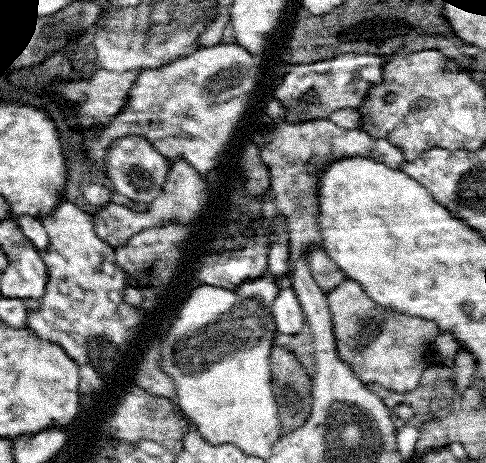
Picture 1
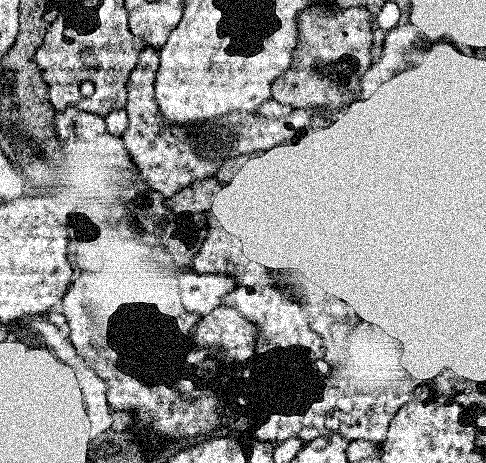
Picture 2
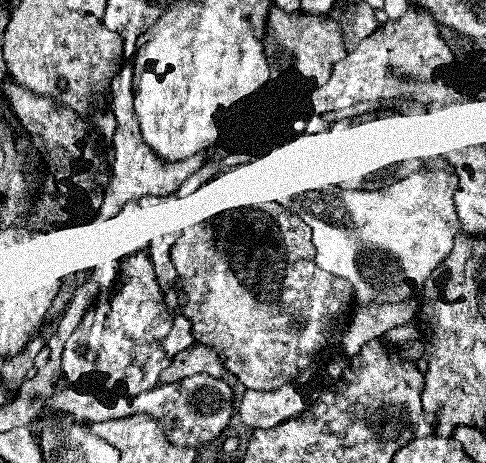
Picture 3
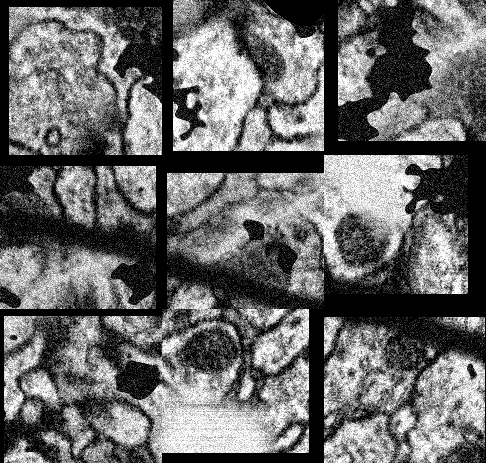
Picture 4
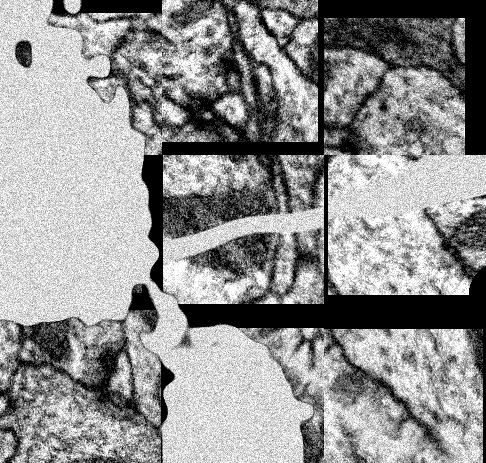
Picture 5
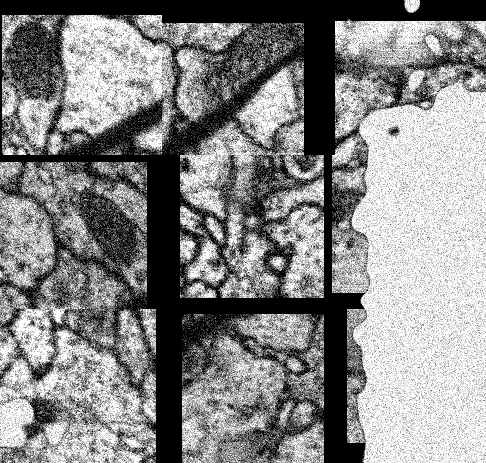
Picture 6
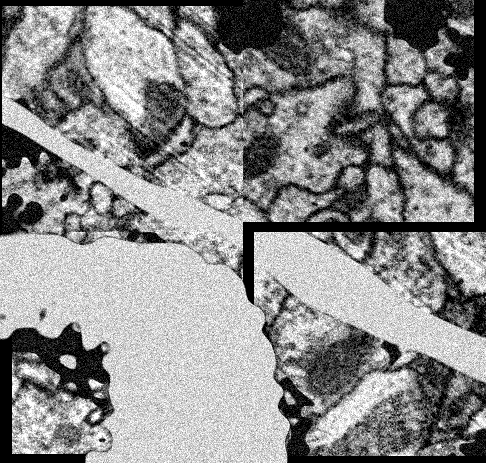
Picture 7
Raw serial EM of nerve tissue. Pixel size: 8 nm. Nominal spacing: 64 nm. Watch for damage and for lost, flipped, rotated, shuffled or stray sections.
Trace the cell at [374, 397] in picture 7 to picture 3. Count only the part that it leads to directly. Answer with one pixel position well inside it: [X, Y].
[78, 462]

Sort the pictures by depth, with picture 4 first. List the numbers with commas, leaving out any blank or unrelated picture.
4, 3, 5, 1, 2, 6, 7

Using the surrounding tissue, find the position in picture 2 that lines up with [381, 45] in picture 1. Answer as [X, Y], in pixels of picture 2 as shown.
[36, 110]

